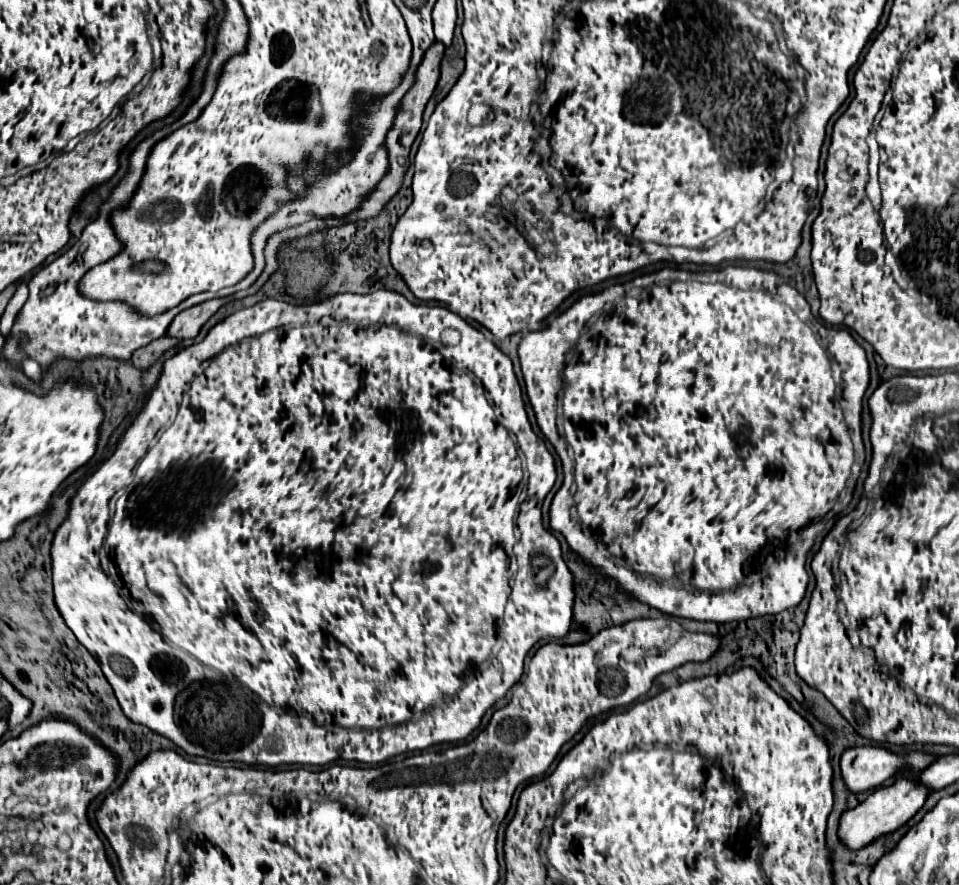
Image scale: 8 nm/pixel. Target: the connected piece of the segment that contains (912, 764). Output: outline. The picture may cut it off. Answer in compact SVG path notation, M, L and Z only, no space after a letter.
M854 746L842 754L840 768L848 792L860 794L878 788L882 782L886 782L896 772L902 772L904 768L920 772L930 762L932 758L920 752L912 752L902 758L882 746Z

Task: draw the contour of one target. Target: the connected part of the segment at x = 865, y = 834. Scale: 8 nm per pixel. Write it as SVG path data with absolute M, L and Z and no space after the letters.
M898 778L892 786L884 786L872 792L856 808L848 808L848 812L840 816L838 836L844 840L846 848L852 848L852 850L864 848L864 844L870 844L872 840L904 826L924 806L926 796L928 796L928 790L922 788L918 782L914 782L912 778Z

